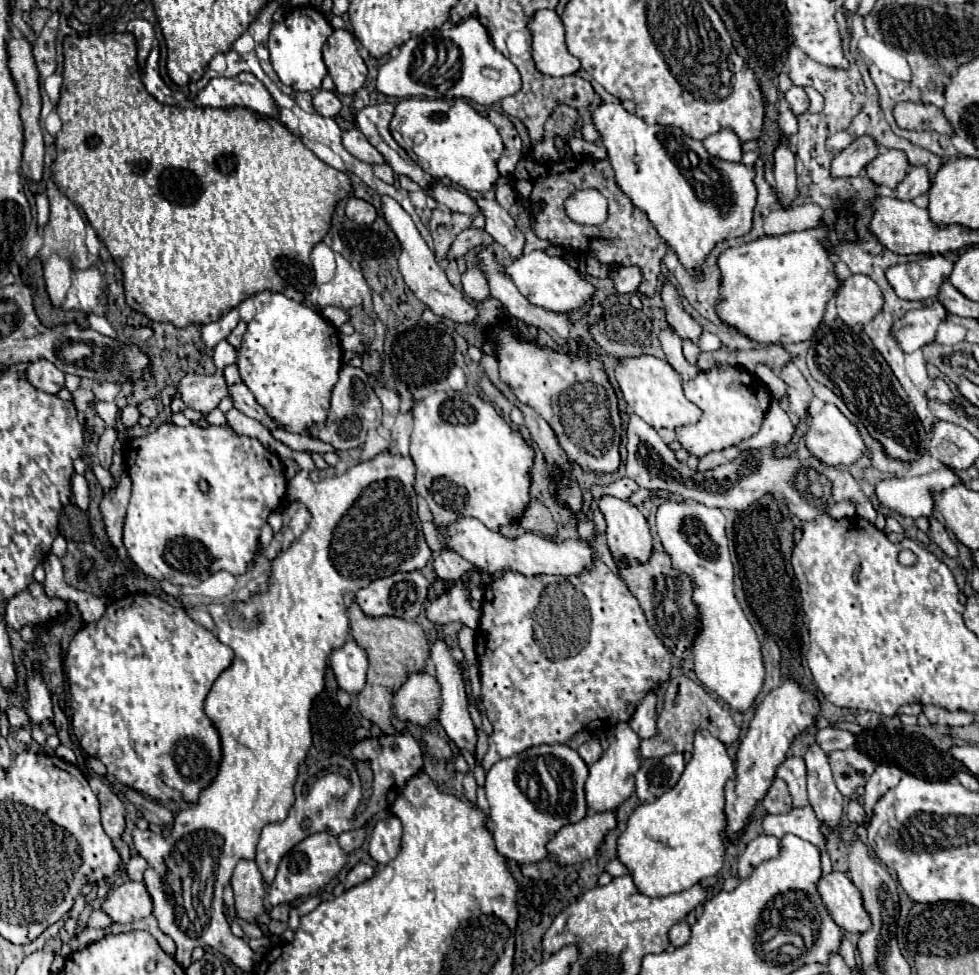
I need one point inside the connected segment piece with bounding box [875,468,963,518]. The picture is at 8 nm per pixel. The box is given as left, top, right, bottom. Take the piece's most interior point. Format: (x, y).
(913, 497)

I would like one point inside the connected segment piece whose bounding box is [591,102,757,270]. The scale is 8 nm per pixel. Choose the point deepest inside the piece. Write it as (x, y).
(658, 168)

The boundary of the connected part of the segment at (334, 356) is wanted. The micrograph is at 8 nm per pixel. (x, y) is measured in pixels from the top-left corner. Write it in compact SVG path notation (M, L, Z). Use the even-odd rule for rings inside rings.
M279 292L255 294L255 306L257 314L237 348L241 380L281 430L311 436L309 428L327 420L331 390L339 380L343 364L339 332L319 312Z

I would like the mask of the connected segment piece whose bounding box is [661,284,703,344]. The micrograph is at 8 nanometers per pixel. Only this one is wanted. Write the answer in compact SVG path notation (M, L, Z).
M665 284L661 288L661 298L663 298L663 306L665 306L665 322L667 326L681 338L681 340L691 340L693 344L699 342L703 330L701 326L685 312L685 308L681 306L679 294L671 284Z

